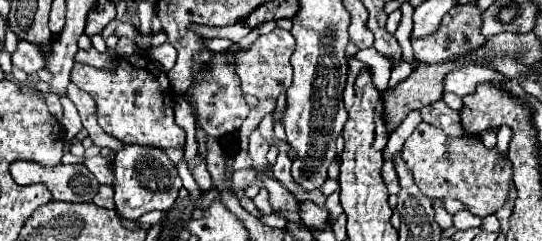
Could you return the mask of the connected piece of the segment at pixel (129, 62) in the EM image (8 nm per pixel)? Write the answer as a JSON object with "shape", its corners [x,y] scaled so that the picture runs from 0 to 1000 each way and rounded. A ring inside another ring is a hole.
{"shape":[[[253,216],[216,257],[212,290],[183,290],[164,266],[138,257],[131,290],[131,340],[168,390],[179,423],[183,523],[223,581],[227,598],[260,598],[290,614],[341,606],[341,548],[323,515],[319,490],[319,390],[308,307],[282,266],[275,224]]]}

